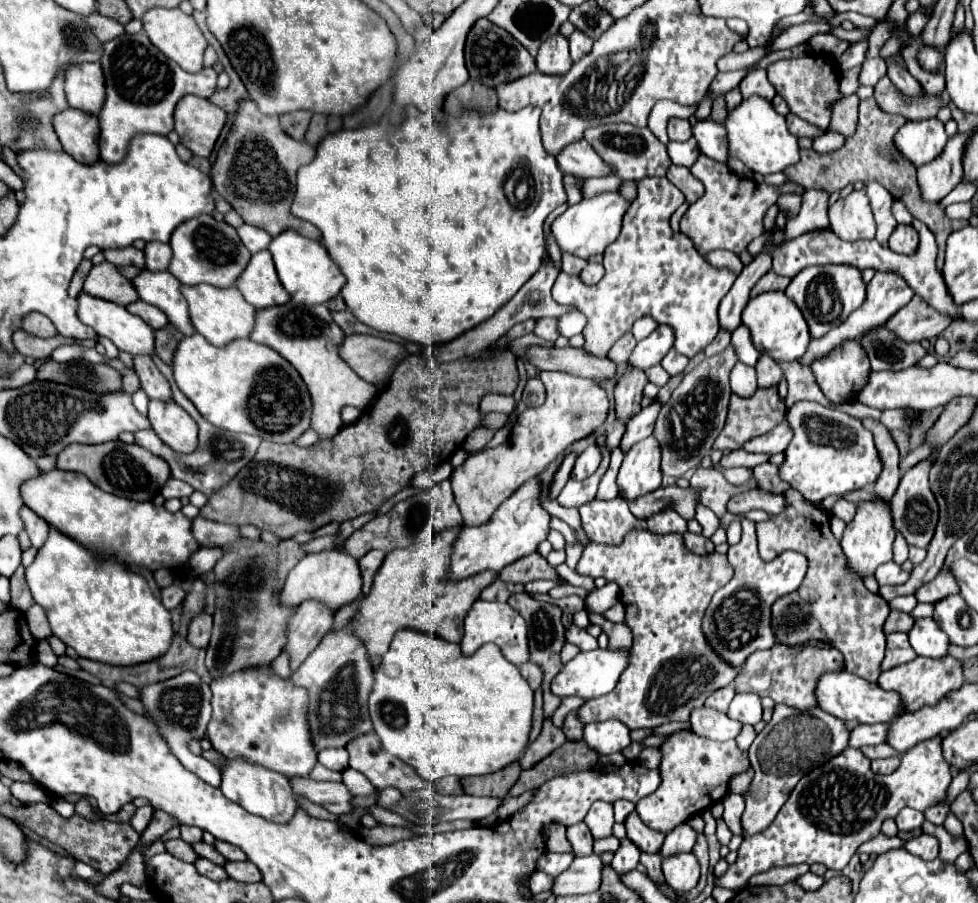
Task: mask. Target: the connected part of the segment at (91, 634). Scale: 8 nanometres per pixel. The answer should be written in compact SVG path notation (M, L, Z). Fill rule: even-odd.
M49 530L49 538L45 542L45 546L37 552L33 564L27 568L27 584L31 588L31 594L35 598L35 602L45 610L47 614L47 620L49 620L49 626L53 630L53 634L65 642L65 646L71 646L75 648L75 652L87 660L99 660L103 664L115 664L115 666L127 666L127 664L143 664L143 660L153 660L153 656L163 656L163 652L167 652L167 648L171 646L171 640L175 636L173 632L173 626L171 626L171 614L169 610L161 604L161 594L159 594L159 588L153 580L153 574L149 570L143 570L143 568L137 568L137 566L123 566L123 564L103 564L97 560L97 556L93 552L87 552L85 548L79 548L79 544L71 538L67 538L65 534L59 534L57 530Z

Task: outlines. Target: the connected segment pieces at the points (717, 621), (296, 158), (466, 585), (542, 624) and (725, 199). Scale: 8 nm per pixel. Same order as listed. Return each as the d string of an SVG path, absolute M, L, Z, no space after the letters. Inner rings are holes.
M743 518L741 524L741 542L729 546L727 552L729 564L735 568L735 576L727 586L715 592L703 618L703 632L707 640L731 666L741 666L755 650L765 650L775 644L775 634L771 632L771 604L779 600L779 596L795 592L807 572L807 558L791 550L779 554L779 558L771 562L763 562L757 552L755 522Z
M253 100L239 104L233 130L227 142L217 154L217 162L211 168L211 180L221 198L225 198L233 210L245 220L245 224L259 226L271 236L279 236L285 230L295 230L305 238L321 240L319 230L291 216L291 200L295 196L295 176L303 164L315 158L315 148L305 140L293 140L279 126L279 116L261 114Z
M459 528L457 530L445 530L439 532L435 536L435 540L431 544L417 544L413 548L405 548L405 550L393 550L385 556L379 572L375 574L373 586L369 596L365 596L359 604L359 610L353 614L355 618L355 628L359 628L359 636L363 636L363 642L367 644L367 652L371 652L371 666L373 670L379 666L379 660L383 658L383 654L387 652L395 632L399 630L417 630L417 632L425 632L431 636L439 636L447 642L459 642L463 638L463 620L471 608L471 604L475 602L475 598L479 598L479 592L489 586L495 580L495 572L481 572L477 576L471 576L467 580L461 582L441 582L439 576L445 572L447 562L449 562L449 550L453 546L453 542L459 536ZM425 574L431 574L433 582L425 584Z
M521 592L521 594L513 594L509 598L509 604L521 612L521 616L527 620L529 624L529 648L531 648L531 662L537 662L543 672L545 672L545 678L543 678L543 700L545 700L545 716L551 718L553 712L561 706L561 698L551 694L549 692L549 680L555 678L561 670L561 660L559 660L559 652L561 652L561 646L565 644L565 628L561 624L561 608L553 606L553 604L543 604L543 602L537 602L533 598L529 598L527 592Z
M699 156L699 160L691 166L691 174L705 184L705 194L689 206L685 216L681 218L681 232L691 238L695 244L695 250L705 256L713 250L731 250L735 254L741 254L749 242L765 232L763 228L763 218L765 212L777 204L781 194L803 194L805 188L787 182L781 186L771 186L771 184L759 184L751 178L737 178L725 164L715 162L707 156Z

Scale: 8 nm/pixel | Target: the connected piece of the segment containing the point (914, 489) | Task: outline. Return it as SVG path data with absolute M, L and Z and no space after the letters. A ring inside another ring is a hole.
M927 458L919 464L915 464L913 468L907 470L907 474L901 478L901 484L891 500L891 512L893 512L893 520L895 520L895 528L907 538L907 542L911 546L917 548L927 548L933 534L935 534L935 526L937 526L937 518L939 518L939 506L937 500L929 488L929 470L935 464L935 458Z

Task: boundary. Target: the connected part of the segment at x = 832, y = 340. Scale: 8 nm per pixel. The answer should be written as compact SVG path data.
M877 272L875 278L867 284L867 298L865 298L865 302L863 302L855 312L851 312L851 316L849 316L841 326L837 326L837 328L833 328L831 332L827 332L827 336L817 338L817 340L811 340L809 350L805 352L805 356L803 356L799 362L801 362L803 366L811 366L811 362L813 362L815 358L827 354L829 350L833 350L835 346L839 346L843 340L855 340L855 338L859 338L861 334L869 332L871 328L875 328L875 326L879 326L879 324L885 324L885 322L887 322L899 308L903 308L913 296L915 296L915 292L909 288L909 284L907 284L901 276L897 276L897 274L893 274L893 272Z

